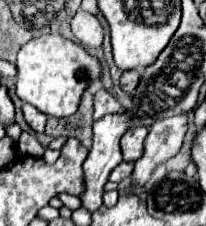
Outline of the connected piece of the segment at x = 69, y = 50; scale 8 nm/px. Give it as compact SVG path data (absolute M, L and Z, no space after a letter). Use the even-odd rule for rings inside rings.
M41 35L23 45L17 55L17 69L19 69L17 95L21 101L25 101L23 115L29 127L37 133L43 133L47 115L49 117L73 115L81 103L83 91L89 87L91 81L101 77L99 59L89 55L81 45L61 35ZM27 103L33 103L37 109Z

